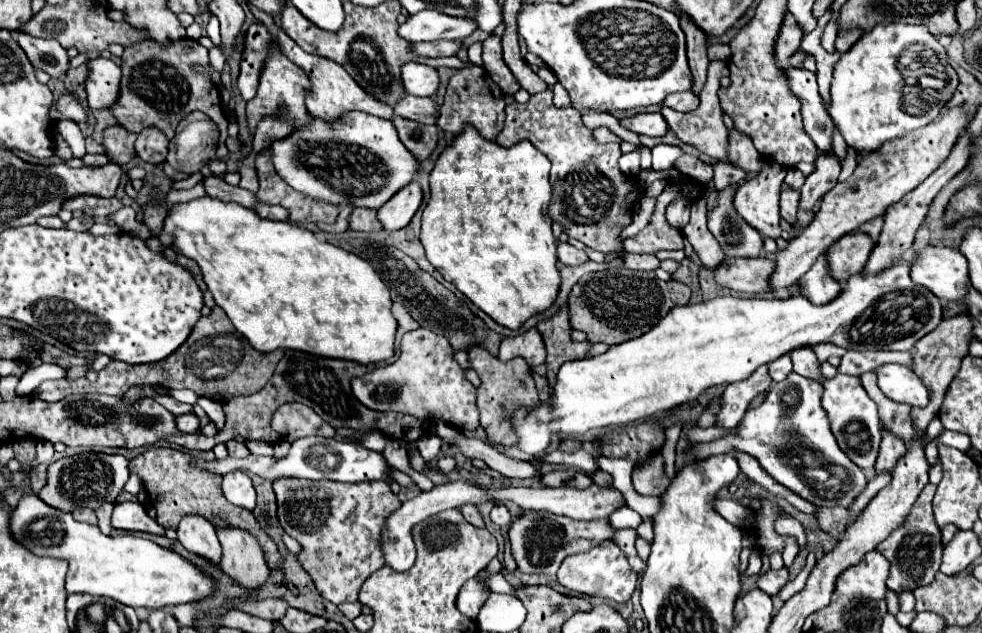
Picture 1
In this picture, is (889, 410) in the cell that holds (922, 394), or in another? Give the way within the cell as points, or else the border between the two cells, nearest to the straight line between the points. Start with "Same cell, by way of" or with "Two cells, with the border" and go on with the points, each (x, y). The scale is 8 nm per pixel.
Two cells, with the border (874, 370), (874, 373), (877, 375), (877, 386), (886, 397), (911, 406)

